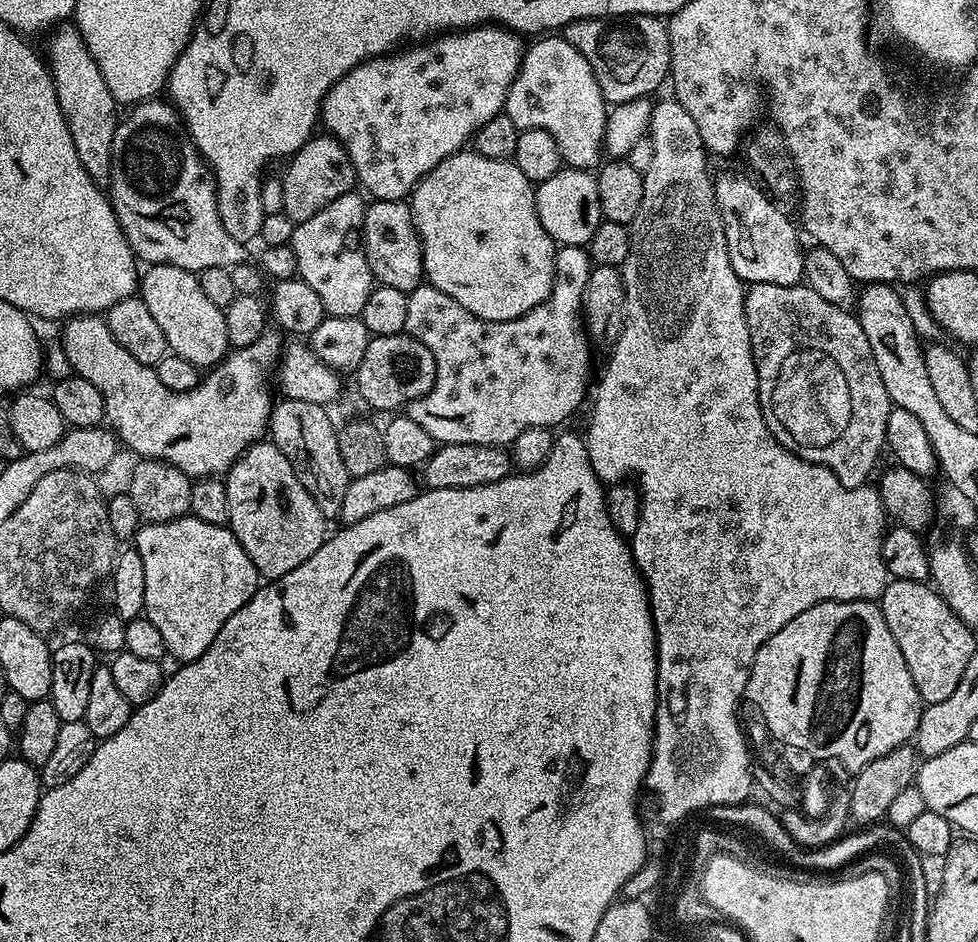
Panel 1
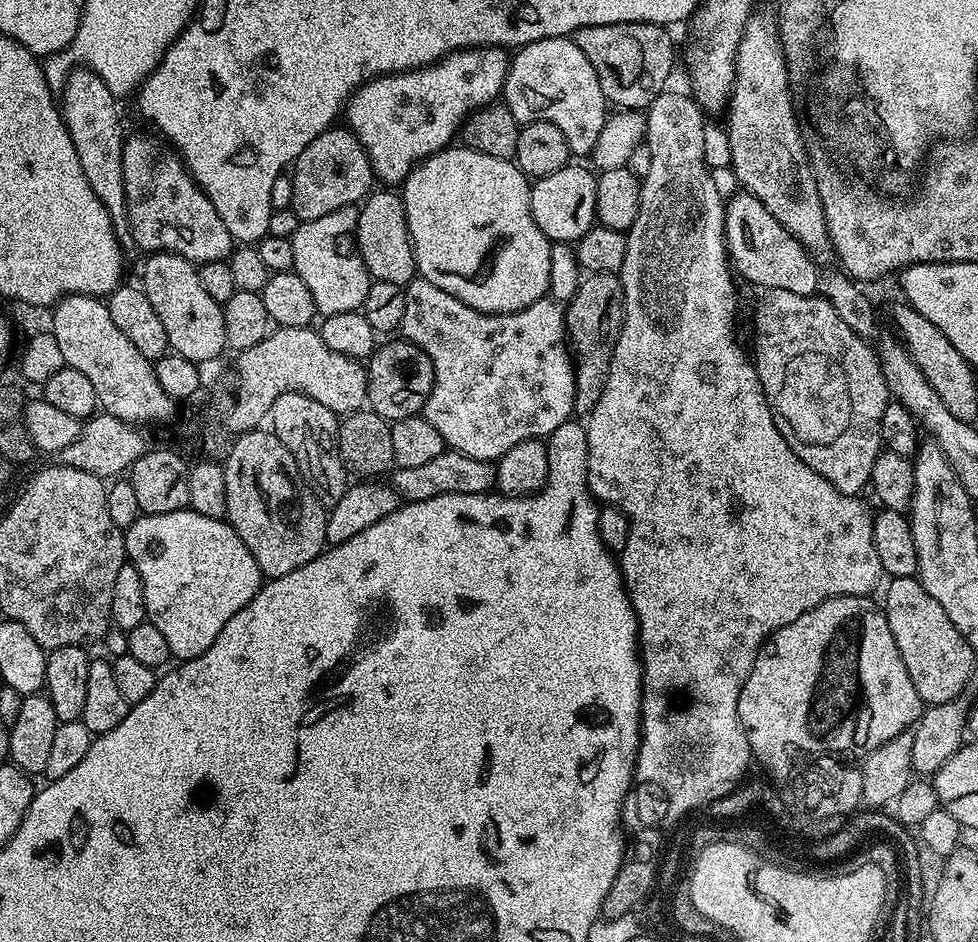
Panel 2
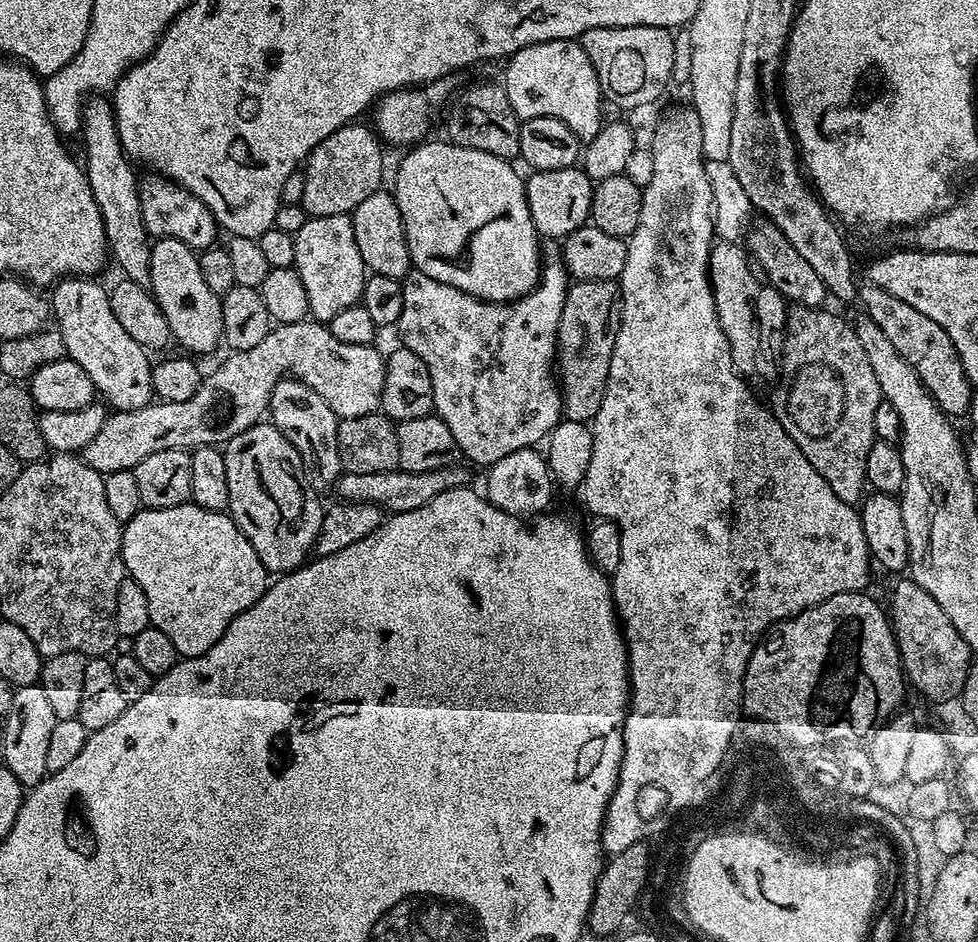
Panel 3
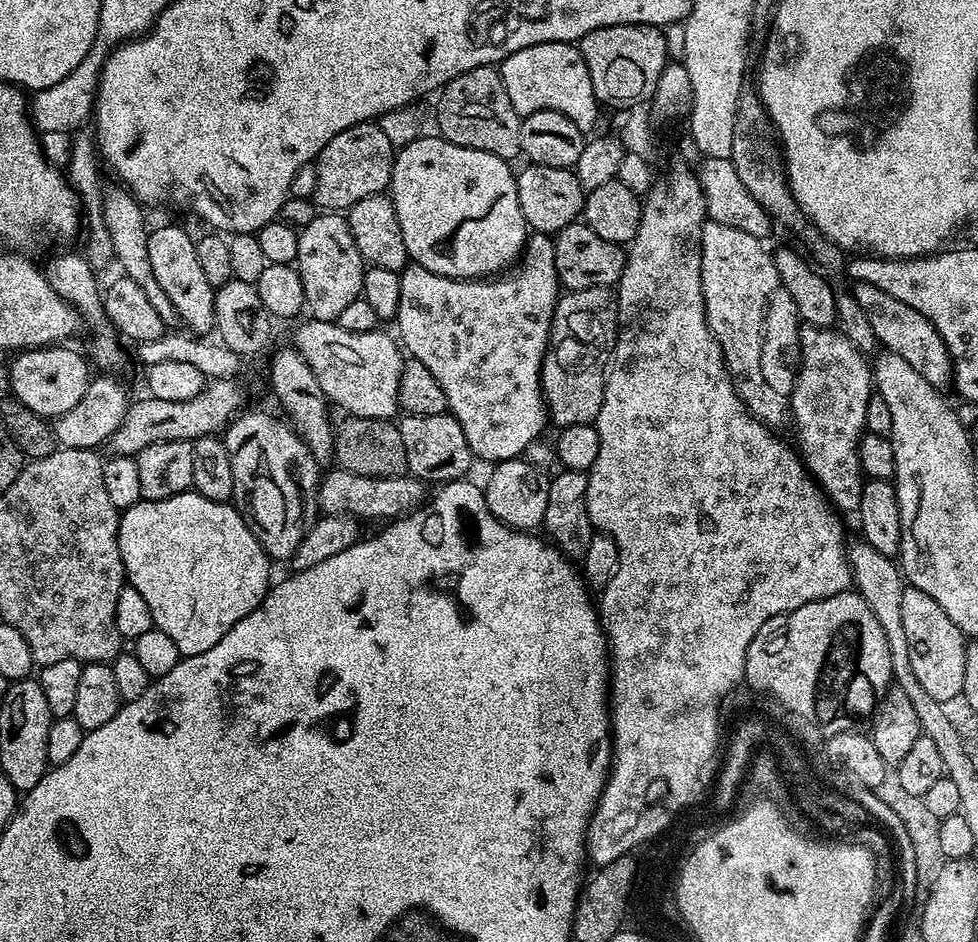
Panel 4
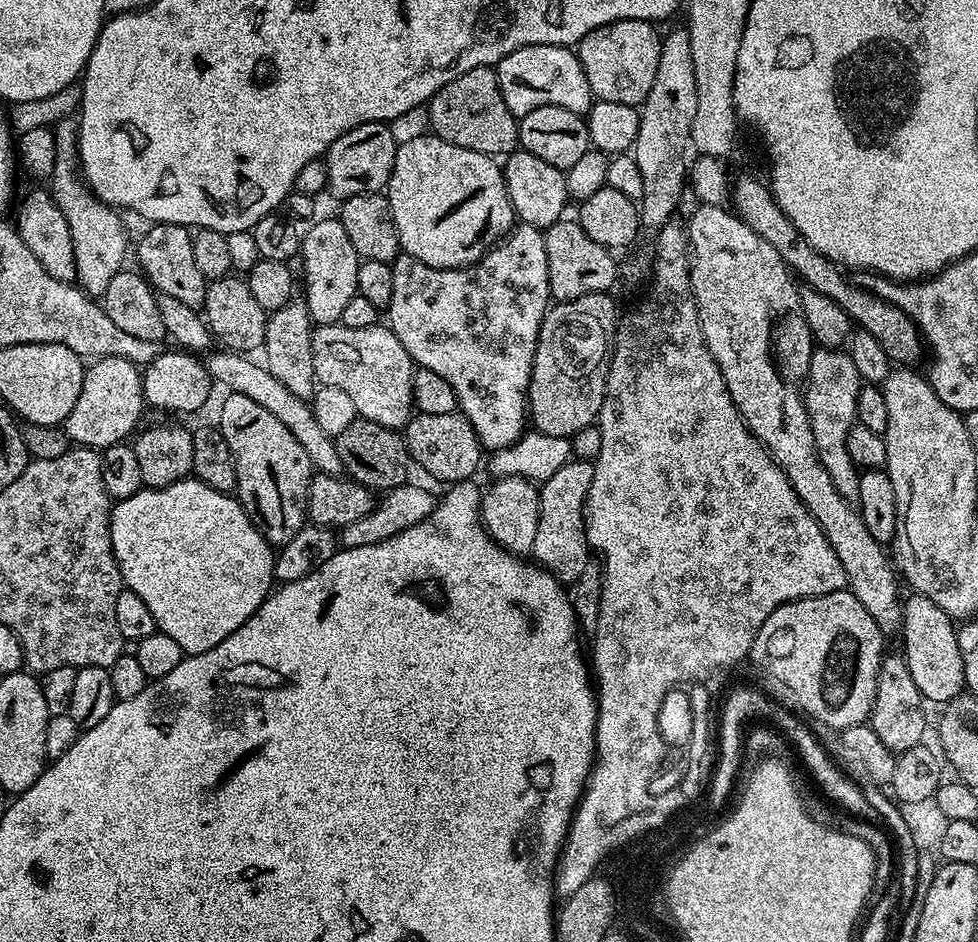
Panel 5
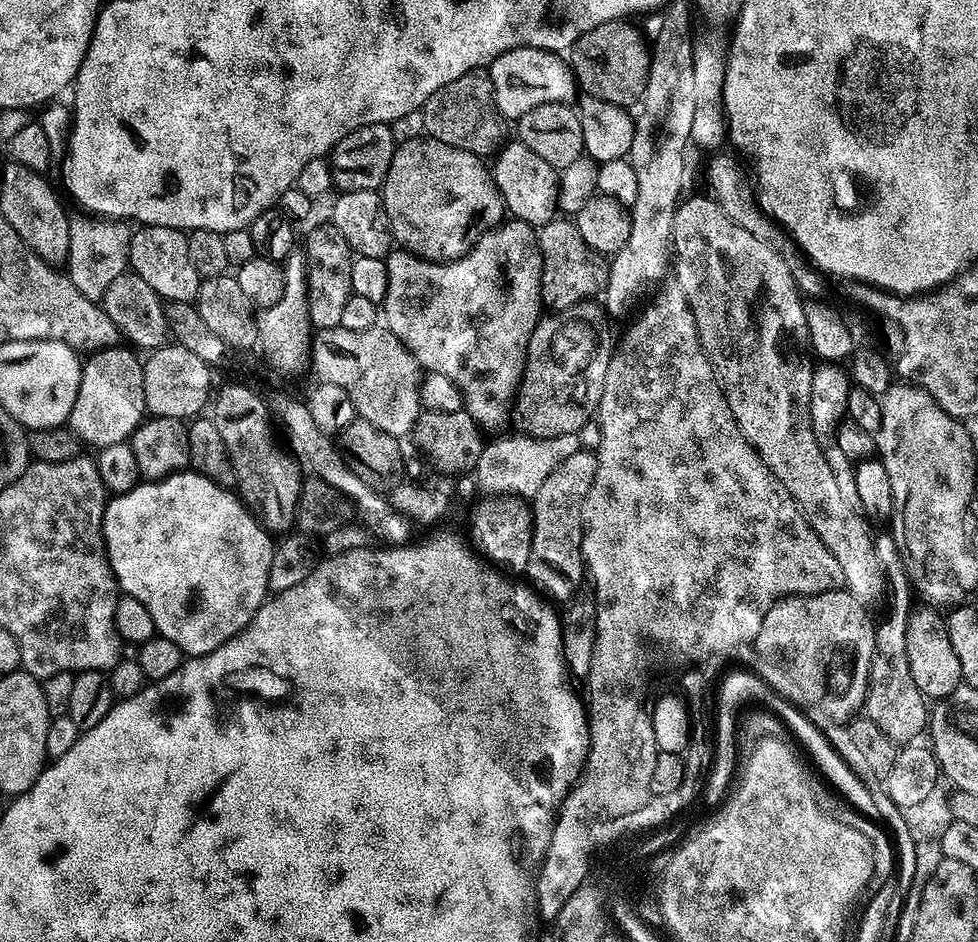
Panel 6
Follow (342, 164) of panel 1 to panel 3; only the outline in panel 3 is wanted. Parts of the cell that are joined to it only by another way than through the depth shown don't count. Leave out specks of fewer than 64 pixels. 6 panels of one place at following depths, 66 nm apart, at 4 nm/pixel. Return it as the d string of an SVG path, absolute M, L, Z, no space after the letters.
M364 122L343 124L330 138L318 142L302 165L306 187L302 189L300 204L309 217L330 214L351 214L358 202L370 198L370 194L381 191L384 180L384 152L382 141Z

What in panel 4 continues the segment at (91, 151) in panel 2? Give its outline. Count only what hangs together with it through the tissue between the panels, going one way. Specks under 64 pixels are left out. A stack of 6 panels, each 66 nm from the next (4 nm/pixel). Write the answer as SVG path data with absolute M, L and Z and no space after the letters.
M123 186L116 188L105 187L101 210L104 215L106 230L109 231L110 241L113 242L113 254L115 263L120 263L120 272L130 278L146 293L146 299L153 304L158 318L162 318L165 329L172 330L180 324L178 310L174 310L174 304L166 295L166 290L158 286L158 278L154 278L154 269L150 266L150 250L148 249L149 225L144 225L144 212L139 200Z

